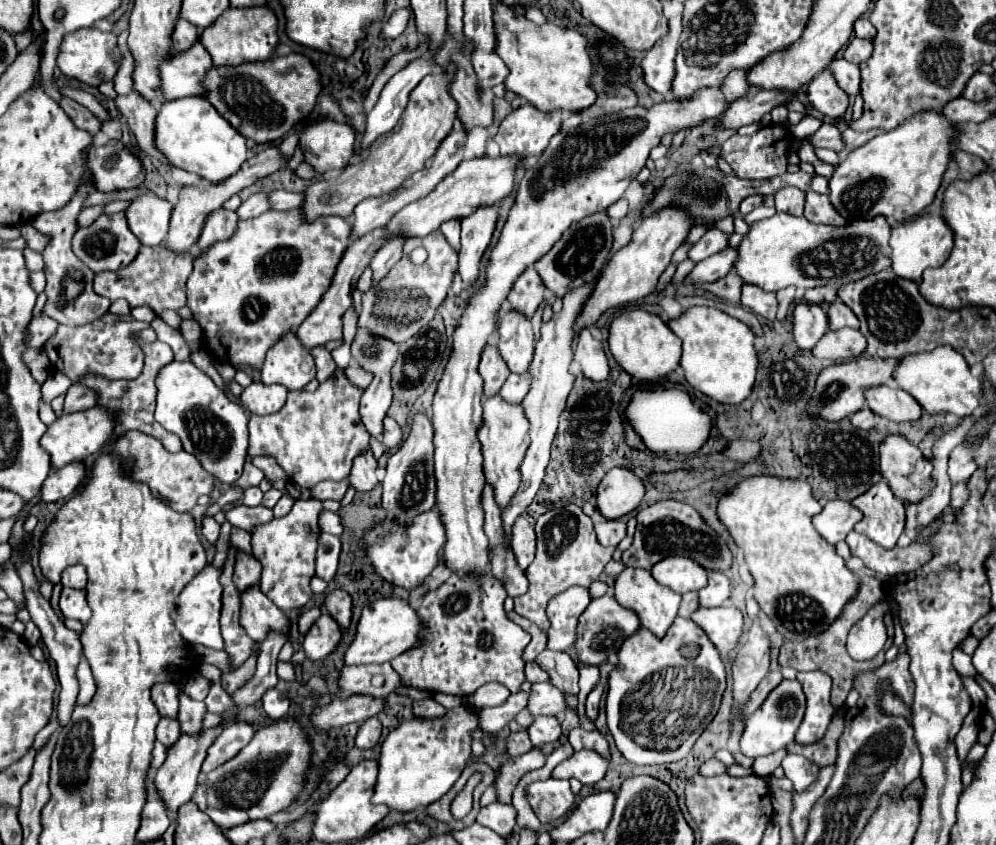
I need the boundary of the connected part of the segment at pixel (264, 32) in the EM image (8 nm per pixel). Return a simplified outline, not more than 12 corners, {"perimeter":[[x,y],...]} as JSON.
{"perimeter":[[229,8],[203,30],[217,66],[275,54],[269,8]]}

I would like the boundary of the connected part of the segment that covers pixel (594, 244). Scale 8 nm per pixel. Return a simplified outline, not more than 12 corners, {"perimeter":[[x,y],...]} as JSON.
{"perimeter":[[597,212],[565,230],[535,262],[563,298],[599,278],[613,244]]}

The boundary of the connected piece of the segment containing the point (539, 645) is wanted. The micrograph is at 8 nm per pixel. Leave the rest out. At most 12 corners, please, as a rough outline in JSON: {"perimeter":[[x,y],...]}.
{"perimeter":[[509,612],[509,620],[531,634],[523,650],[525,662],[535,660],[547,646],[547,634],[533,622]]}

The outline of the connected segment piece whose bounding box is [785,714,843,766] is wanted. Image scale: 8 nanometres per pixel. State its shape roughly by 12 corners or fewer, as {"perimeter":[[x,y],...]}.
{"perimeter":[[837,714],[821,740],[793,742],[787,754],[801,754],[819,766],[837,758],[843,716]]}

